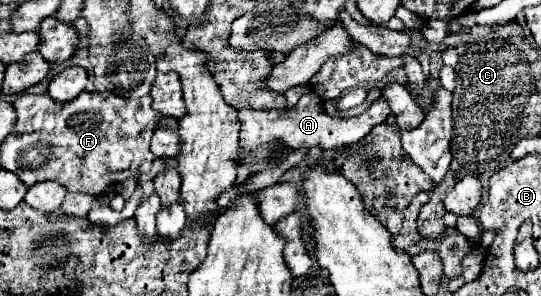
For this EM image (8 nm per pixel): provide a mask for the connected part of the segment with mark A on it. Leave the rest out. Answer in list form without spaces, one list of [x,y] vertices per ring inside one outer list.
[[[310,91],[300,97],[298,105],[292,111],[254,111],[254,109],[238,111],[238,121],[242,125],[239,146],[250,151],[250,149],[256,149],[258,145],[280,141],[280,143],[288,145],[290,149],[320,147],[322,151],[326,151],[326,149],[344,147],[344,145],[352,145],[352,143],[360,141],[362,137],[366,137],[372,131],[374,125],[384,123],[390,115],[392,115],[392,111],[388,107],[388,101],[384,97],[380,97],[358,117],[350,117],[350,119],[330,117],[324,109],[322,99]]]

